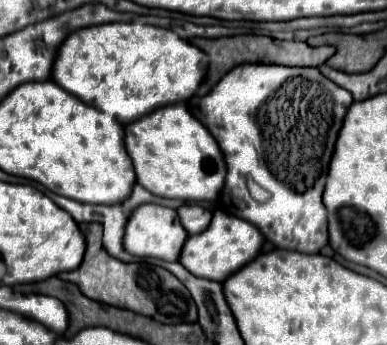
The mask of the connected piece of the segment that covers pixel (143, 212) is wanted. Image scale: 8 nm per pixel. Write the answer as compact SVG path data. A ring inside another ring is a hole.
M143 203L137 209L133 209L131 221L127 221L127 229L123 235L123 249L139 257L157 257L163 261L177 261L185 239L187 239L187 231L179 223L177 211L155 203Z

